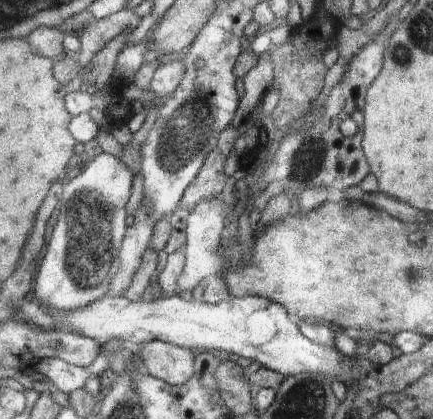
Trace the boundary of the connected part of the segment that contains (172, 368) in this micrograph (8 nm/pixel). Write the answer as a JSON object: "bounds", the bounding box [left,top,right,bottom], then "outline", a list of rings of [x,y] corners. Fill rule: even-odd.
{"bounds":[140,340,195,385],"outline":[[[161,340],[145,343],[140,349],[143,369],[152,376],[171,385],[188,384],[191,376],[194,376],[195,358],[191,350]]]}

